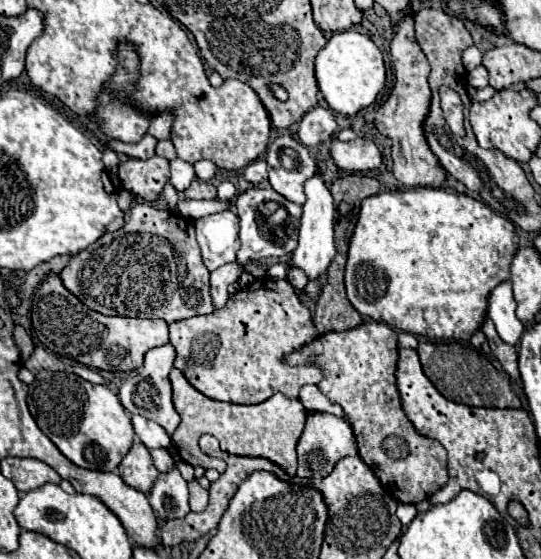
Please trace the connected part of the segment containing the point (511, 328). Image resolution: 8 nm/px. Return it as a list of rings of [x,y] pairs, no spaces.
[[[503,281],[501,285],[497,285],[489,295],[487,315],[495,323],[499,337],[509,345],[517,345],[525,331],[525,325],[515,315],[515,305],[517,303],[513,299],[509,281]]]

